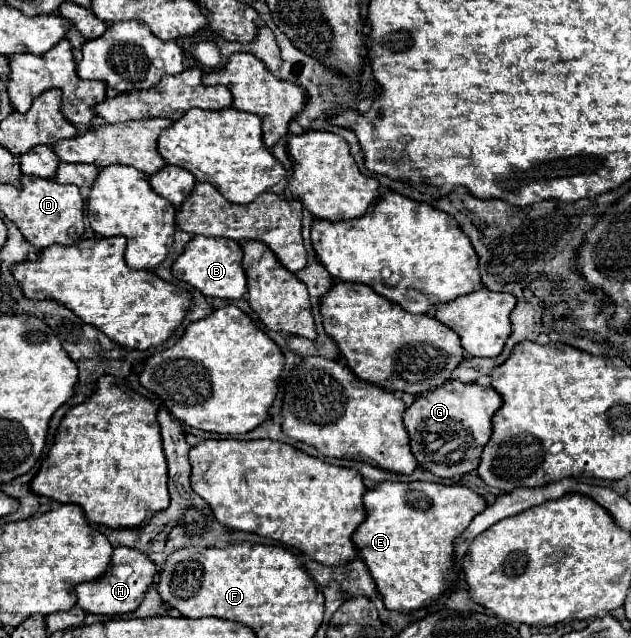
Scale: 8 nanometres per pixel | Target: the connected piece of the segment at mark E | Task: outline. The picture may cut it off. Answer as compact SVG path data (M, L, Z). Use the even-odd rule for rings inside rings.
M379 482L363 496L367 518L357 526L353 540L359 556L365 560L371 576L383 596L387 610L411 614L439 602L441 596L451 596L459 588L459 572L455 566L455 538L471 524L471 520L487 508L483 496L467 486L445 486L433 482Z

